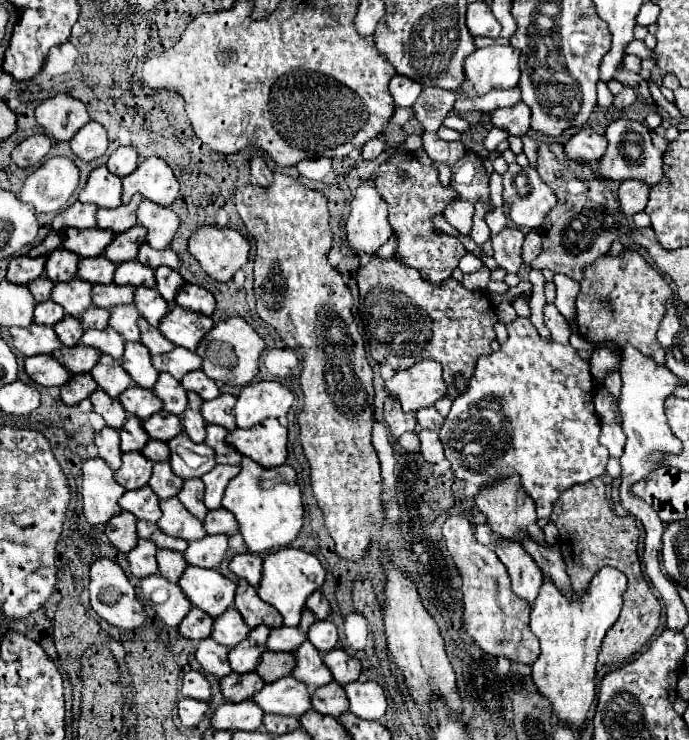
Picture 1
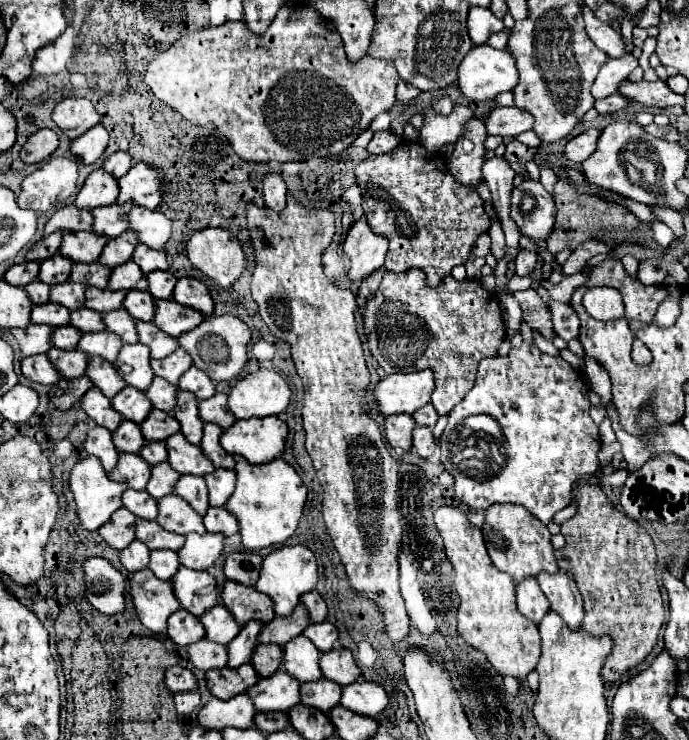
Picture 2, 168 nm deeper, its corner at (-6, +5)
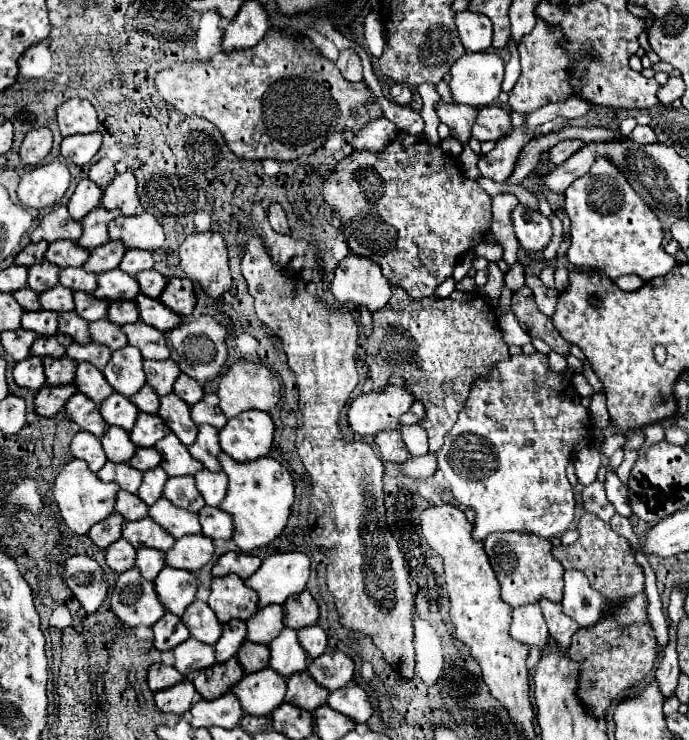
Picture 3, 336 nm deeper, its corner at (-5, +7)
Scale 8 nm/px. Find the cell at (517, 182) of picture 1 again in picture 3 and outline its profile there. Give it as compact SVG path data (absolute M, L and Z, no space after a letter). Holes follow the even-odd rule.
M519 204L513 210L511 218L513 218L513 226L515 226L515 236L523 250L539 252L549 244L551 234L553 234L551 222L541 212L533 212L531 208Z

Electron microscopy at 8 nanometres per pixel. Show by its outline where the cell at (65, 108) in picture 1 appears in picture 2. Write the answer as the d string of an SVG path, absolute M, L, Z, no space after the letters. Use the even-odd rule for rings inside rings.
M66 98L56 104L56 108L52 112L52 120L70 140L74 140L74 138L82 136L90 126L98 124L100 116L94 110L90 100Z

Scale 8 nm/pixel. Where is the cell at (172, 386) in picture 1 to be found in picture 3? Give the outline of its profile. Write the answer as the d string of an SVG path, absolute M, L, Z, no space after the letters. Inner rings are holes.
M147 384L137 394L133 394L131 402L137 406L139 412L147 412L147 414L155 414L159 408L159 396L153 394L153 390L147 388Z

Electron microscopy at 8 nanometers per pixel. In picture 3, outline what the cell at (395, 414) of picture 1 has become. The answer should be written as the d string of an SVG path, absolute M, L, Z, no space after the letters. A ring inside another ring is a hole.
M387 430L387 432L379 432L375 436L375 444L381 452L381 456L389 462L405 462L409 458L409 452L401 440L399 430Z

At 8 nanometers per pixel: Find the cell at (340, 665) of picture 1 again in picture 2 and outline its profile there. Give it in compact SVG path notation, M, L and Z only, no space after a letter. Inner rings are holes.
M334 648L320 658L320 668L324 672L324 678L338 682L340 686L352 684L362 674L352 652L348 648Z

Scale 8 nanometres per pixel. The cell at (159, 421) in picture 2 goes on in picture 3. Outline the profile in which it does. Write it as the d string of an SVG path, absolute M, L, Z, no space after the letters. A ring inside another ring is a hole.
M139 414L135 428L129 432L129 438L135 446L151 448L155 446L163 436L167 436L171 430L169 426L157 416L157 414Z

